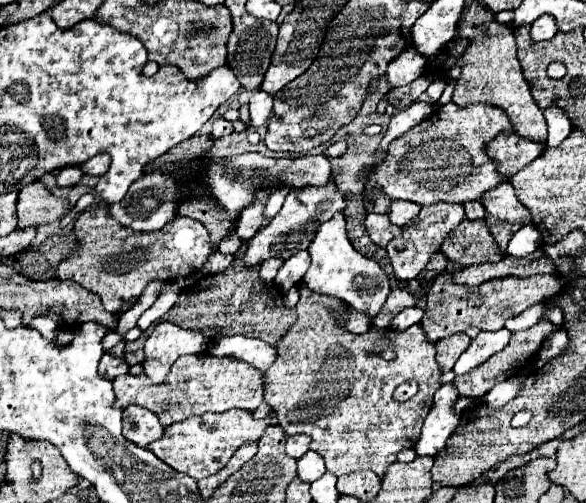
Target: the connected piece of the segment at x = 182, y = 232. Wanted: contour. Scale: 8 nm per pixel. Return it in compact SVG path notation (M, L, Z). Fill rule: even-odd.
M88 208L74 222L80 248L60 262L56 276L60 280L76 280L90 292L96 292L108 312L120 312L122 306L140 298L152 280L172 280L174 276L190 276L198 272L212 254L208 230L186 216L168 222L164 230L152 234L132 234L118 222L112 222L108 208Z

